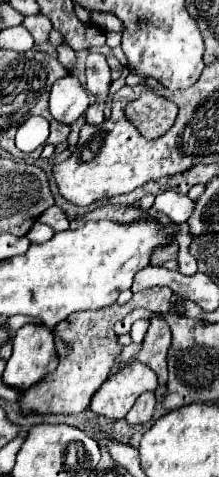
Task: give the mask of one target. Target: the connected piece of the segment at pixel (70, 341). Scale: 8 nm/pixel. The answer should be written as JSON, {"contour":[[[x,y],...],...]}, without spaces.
{"contour":[[[150,287],[150,289],[142,289],[138,293],[132,295],[132,299],[124,305],[108,305],[102,307],[100,311],[80,311],[76,315],[70,315],[68,319],[60,321],[54,331],[56,335],[60,335],[64,339],[64,343],[68,345],[68,355],[60,357],[58,367],[52,375],[48,375],[48,379],[44,379],[42,383],[30,387],[22,399],[18,401],[18,409],[22,415],[74,415],[74,413],[82,413],[92,395],[96,393],[96,389],[108,379],[108,371],[114,365],[114,359],[120,355],[122,345],[118,343],[112,327],[118,319],[126,317],[134,307],[144,307],[148,311],[168,311],[170,309],[170,297],[172,297],[172,289],[168,287]]]}

